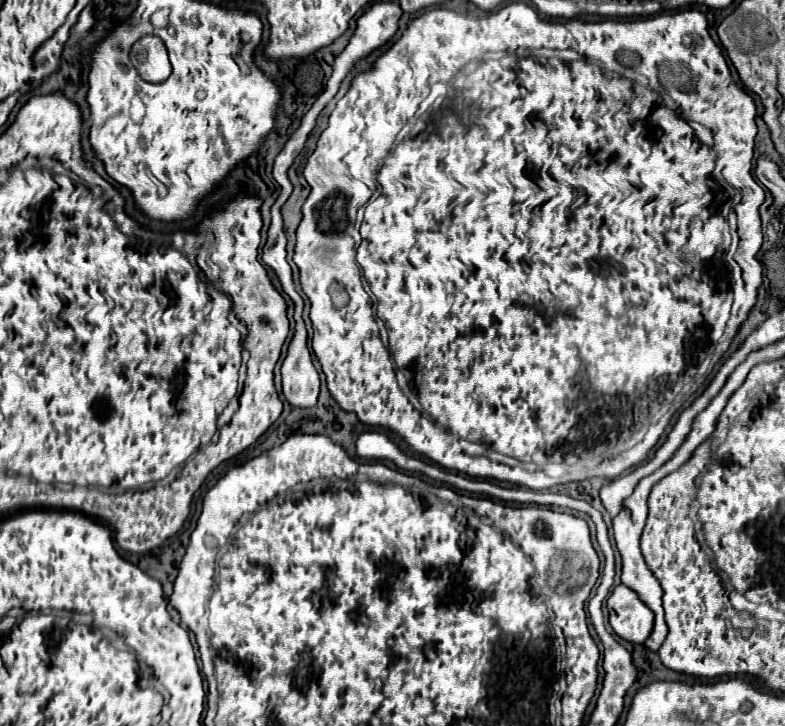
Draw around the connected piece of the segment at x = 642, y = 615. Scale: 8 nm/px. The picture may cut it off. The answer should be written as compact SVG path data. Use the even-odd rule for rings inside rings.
M624 584L616 586L608 598L610 626L626 642L644 644L654 626L654 612Z

